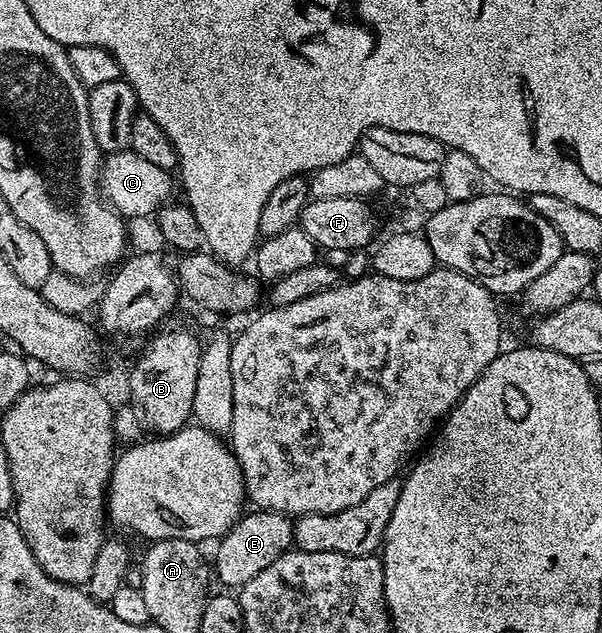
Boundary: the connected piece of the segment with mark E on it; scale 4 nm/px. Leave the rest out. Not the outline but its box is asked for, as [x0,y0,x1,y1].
[214,509,294,587]

